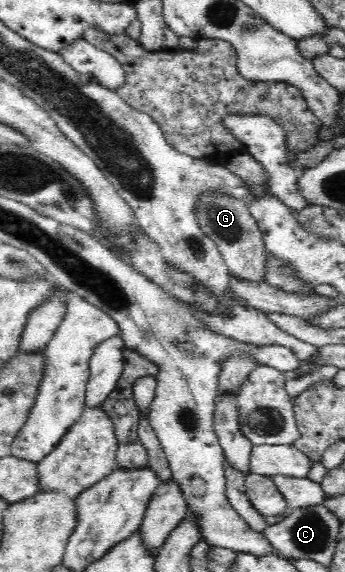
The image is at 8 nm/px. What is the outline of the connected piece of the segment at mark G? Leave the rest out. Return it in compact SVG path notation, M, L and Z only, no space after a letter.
M203 192L195 202L195 215L201 231L209 236L219 248L230 277L261 284L266 281L266 245L255 217L244 199L226 194Z

